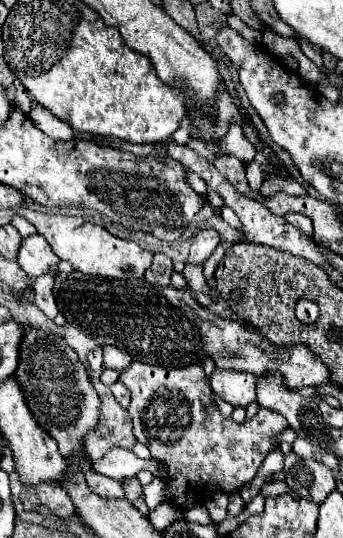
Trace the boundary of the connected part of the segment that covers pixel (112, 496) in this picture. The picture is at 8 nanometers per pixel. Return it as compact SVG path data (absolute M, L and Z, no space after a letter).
M88 461L88 467L86 467L86 483L92 489L92 493L96 493L98 497L104 497L106 501L124 499L124 489L122 489L120 481L114 481L114 479L104 477L104 475L96 475L90 469L90 461Z

